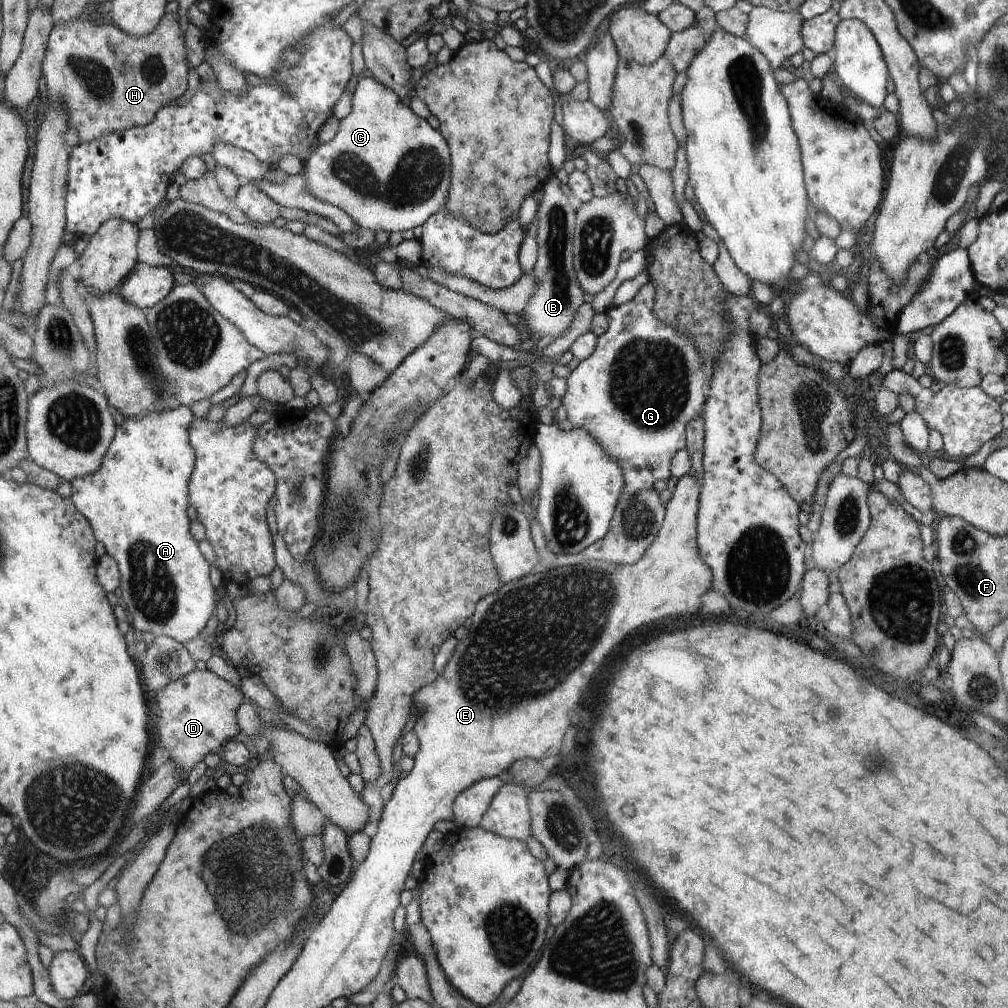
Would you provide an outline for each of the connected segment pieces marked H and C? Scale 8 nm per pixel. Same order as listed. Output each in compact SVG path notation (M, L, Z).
M165 13L162 20L158 23L158 26L145 37L131 37L126 34L122 29L111 24L104 24L102 22L95 23L94 21L83 20L78 18L75 21L68 24L56 24L50 31L45 59L42 63L44 84L46 84L46 94L48 94L47 100L54 105L60 105L66 111L68 128L74 128L78 132L79 143L86 143L87 141L101 139L106 135L112 134L116 131L129 129L132 127L143 127L144 125L151 123L155 114L164 107L167 103L178 99L186 89L188 88L188 66L186 66L185 53L185 40L181 34L180 25L178 21L178 14L173 15Z
M360 77L353 92L352 112L339 123L337 135L306 160L306 186L322 202L341 208L354 222L374 231L402 232L422 226L447 201L451 187L451 156L438 128L416 114L407 101L374 78Z

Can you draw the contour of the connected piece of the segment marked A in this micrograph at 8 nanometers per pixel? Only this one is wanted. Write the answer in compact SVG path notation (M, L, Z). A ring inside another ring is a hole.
M180 405L178 408L166 411L165 413L158 412L141 419L125 419L119 427L117 426L113 441L110 443L104 460L101 462L102 466L93 475L72 481L72 496L69 498L72 504L82 513L82 516L90 523L96 540L104 544L106 553L114 558L119 566L121 574L119 584L120 596L126 602L124 609L128 613L133 629L142 630L142 632L152 632L155 636L166 635L182 644L202 632L202 629L208 624L208 619L212 618L212 614L214 614L217 607L216 598L214 598L216 589L212 587L209 579L210 564L202 556L199 543L189 534L191 520L188 519L186 514L188 506L188 481L194 468L194 453L187 437L187 430L193 418L190 407Z

